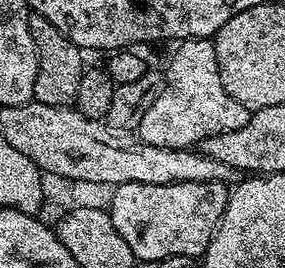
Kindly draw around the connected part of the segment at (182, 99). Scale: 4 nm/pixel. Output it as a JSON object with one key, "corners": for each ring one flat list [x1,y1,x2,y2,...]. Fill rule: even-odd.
{"corners":[[186,38,172,54,168,67,163,67,162,92,146,108,138,131,140,141,154,144,154,148,199,147,202,140,218,136,222,132,234,132,246,124,250,111,226,88,222,88,222,76,218,76,218,56,214,56,212,38]]}

